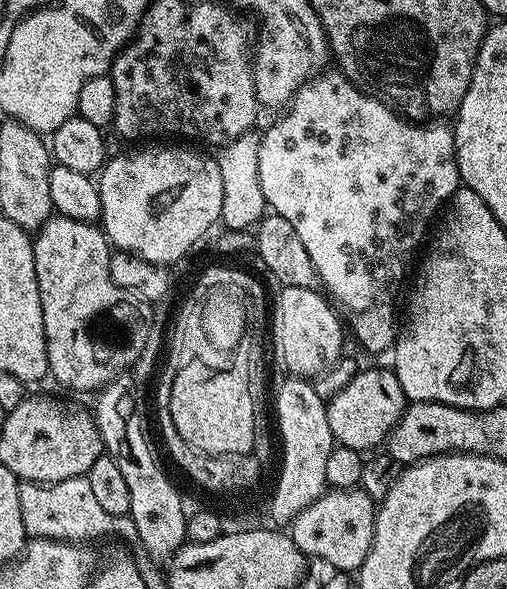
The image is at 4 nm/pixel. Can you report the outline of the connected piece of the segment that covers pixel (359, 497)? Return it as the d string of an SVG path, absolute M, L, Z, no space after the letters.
M362 488L353 490L327 489L300 516L296 516L288 527L290 539L300 548L307 559L319 558L338 572L361 570L374 539L375 499L370 499Z

